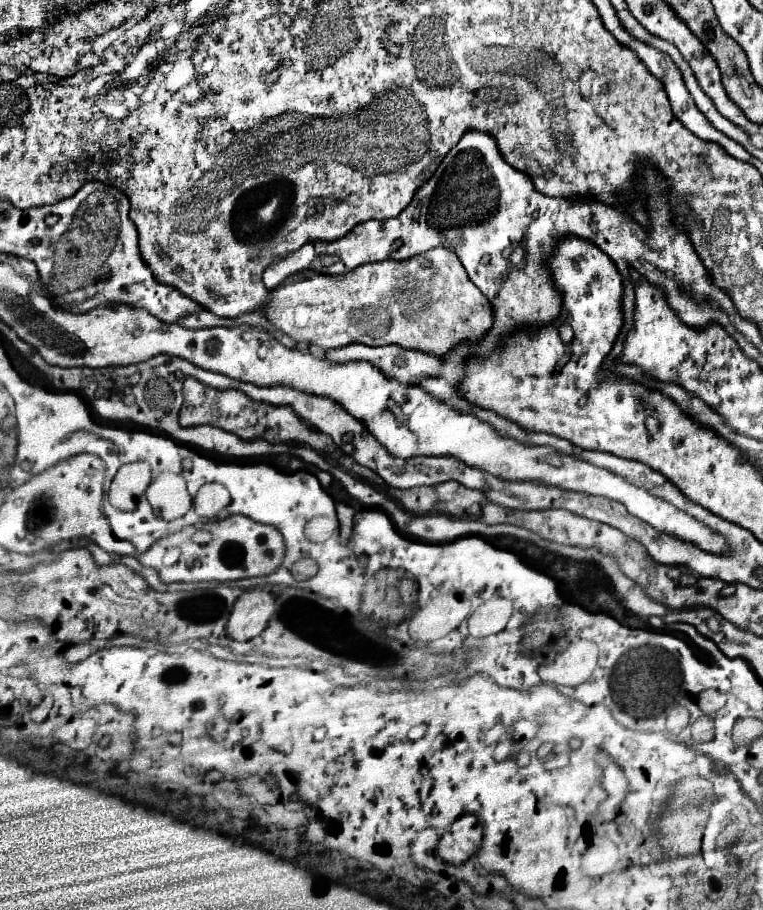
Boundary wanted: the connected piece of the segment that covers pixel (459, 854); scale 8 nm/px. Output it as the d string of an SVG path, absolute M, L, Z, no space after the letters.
M463 814L441 836L437 854L449 864L467 862L481 846L483 826L475 814Z

